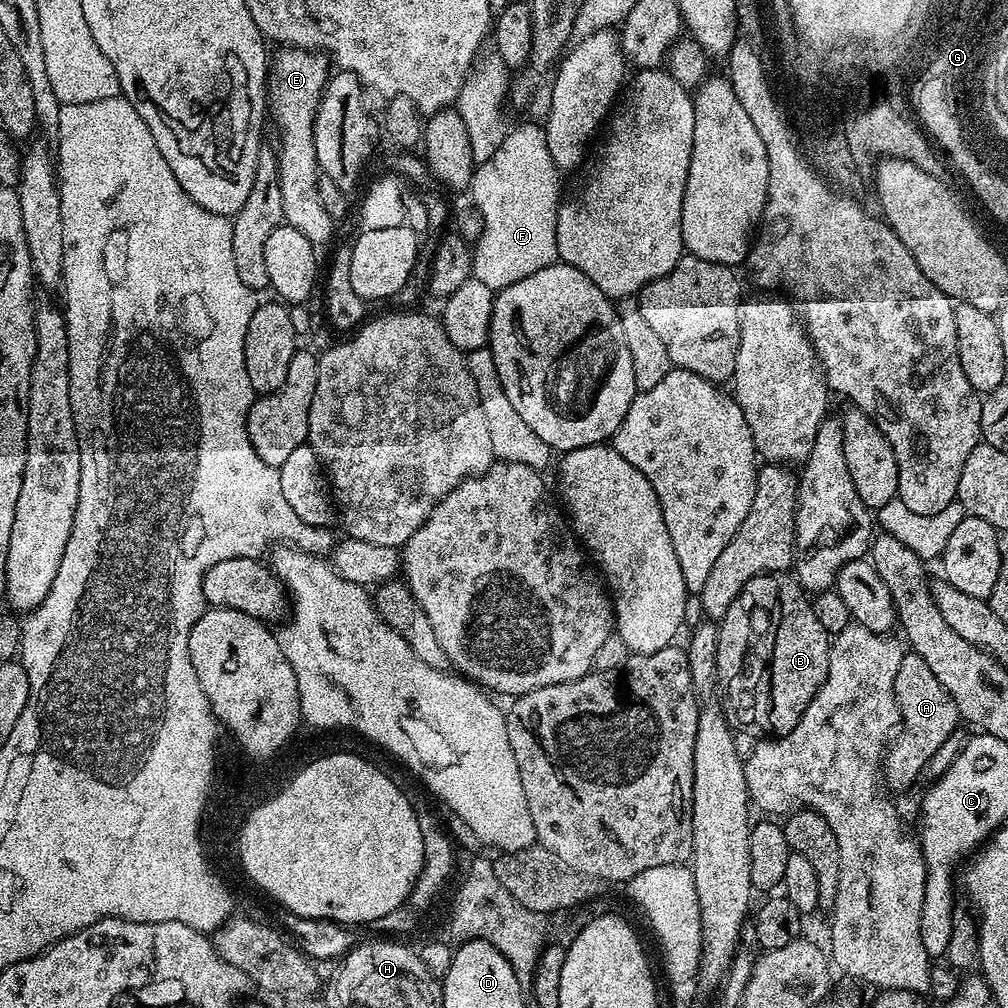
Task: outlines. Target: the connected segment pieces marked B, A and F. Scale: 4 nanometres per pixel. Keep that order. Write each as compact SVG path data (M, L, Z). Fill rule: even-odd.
M809 593L780 596L780 612L784 612L778 620L780 636L774 634L770 645L770 663L766 668L770 705L770 726L767 731L776 738L794 730L802 714L806 714L806 706L810 706L814 694L818 694L828 677L832 649L830 633L822 630L822 625L818 623Z
M905 651L902 662L898 666L898 674L894 674L894 698L900 707L900 723L902 727L895 733L889 743L882 761L882 780L896 792L904 792L920 774L925 771L930 758L942 746L942 742L957 731L961 723L960 711L954 706L950 694L934 678L930 666L916 652Z
M527 122L511 129L504 137L502 146L494 150L494 158L475 165L470 193L471 203L480 212L484 228L474 244L472 275L486 286L499 290L557 263L556 254L556 209L562 203L560 196L560 176L554 158L548 149L547 131L539 123Z

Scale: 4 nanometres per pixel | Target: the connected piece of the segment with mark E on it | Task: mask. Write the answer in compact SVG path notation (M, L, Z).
M287 46L279 49L280 53L273 55L270 60L270 71L266 81L266 92L270 97L270 116L280 123L280 181L282 182L282 210L286 223L294 226L294 230L302 230L306 238L313 246L321 246L332 236L334 222L330 214L322 206L322 198L318 194L318 182L321 178L318 154L314 150L314 122L316 111L320 105L320 99L324 97L324 89L328 87L330 71L330 60L325 53L319 50L307 48L289 48Z

